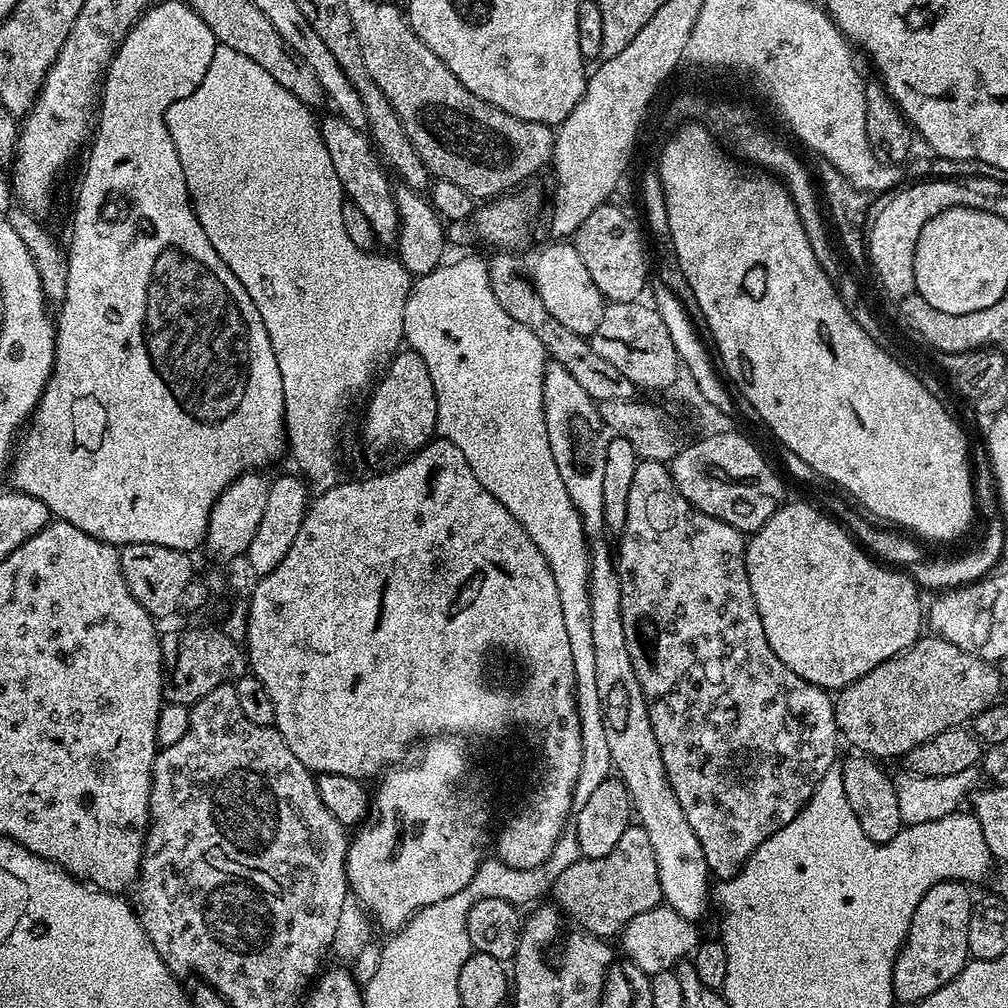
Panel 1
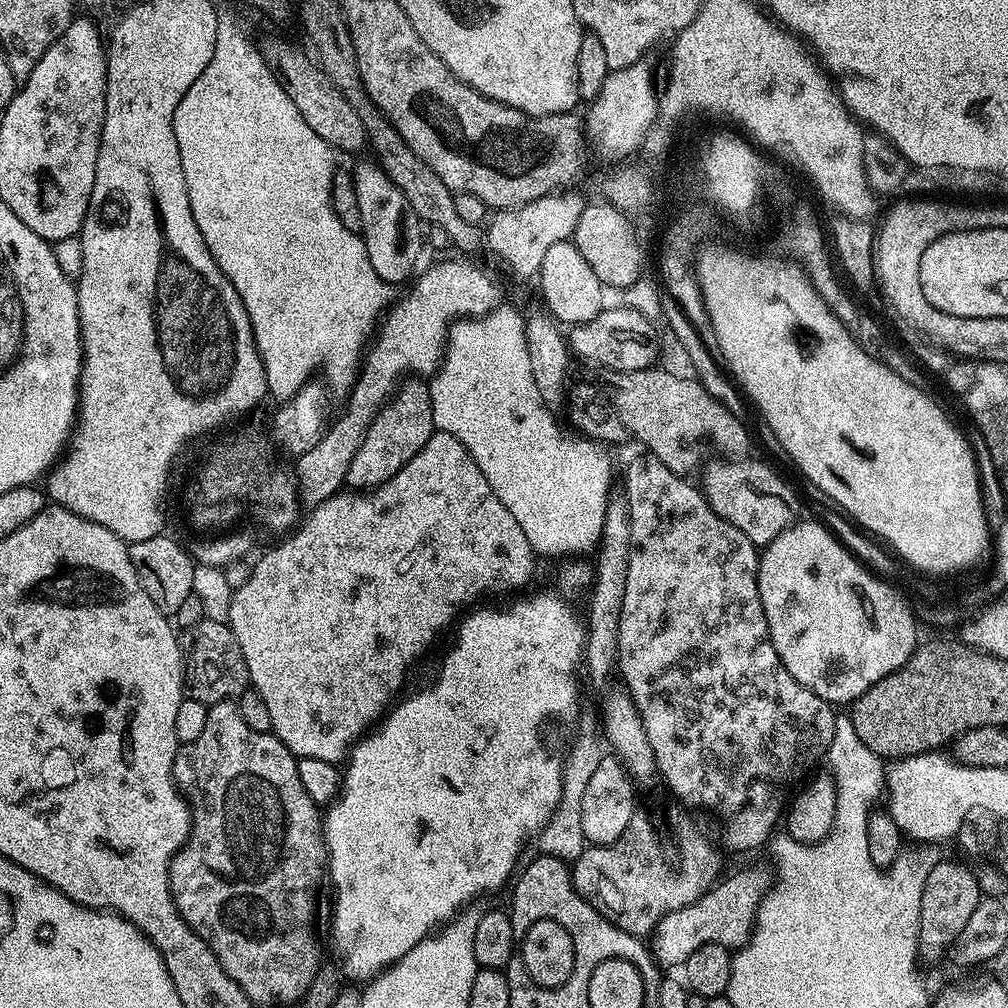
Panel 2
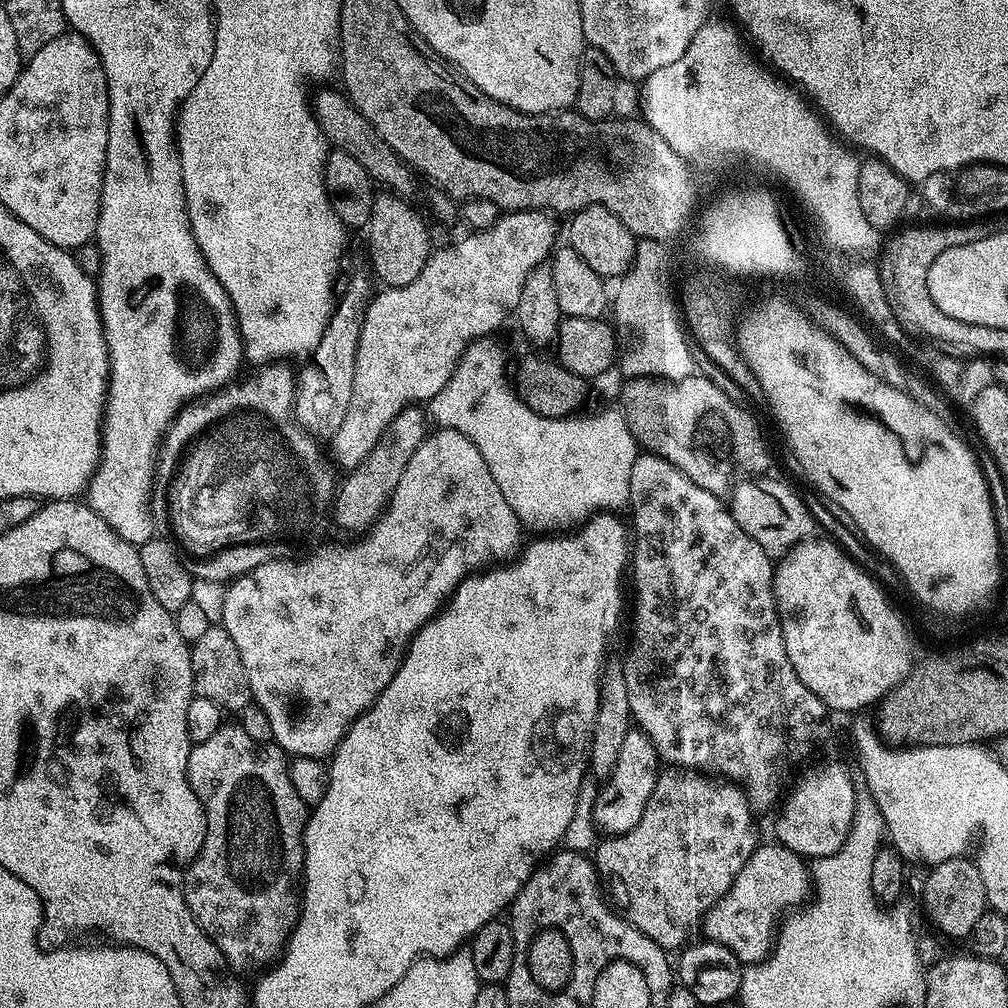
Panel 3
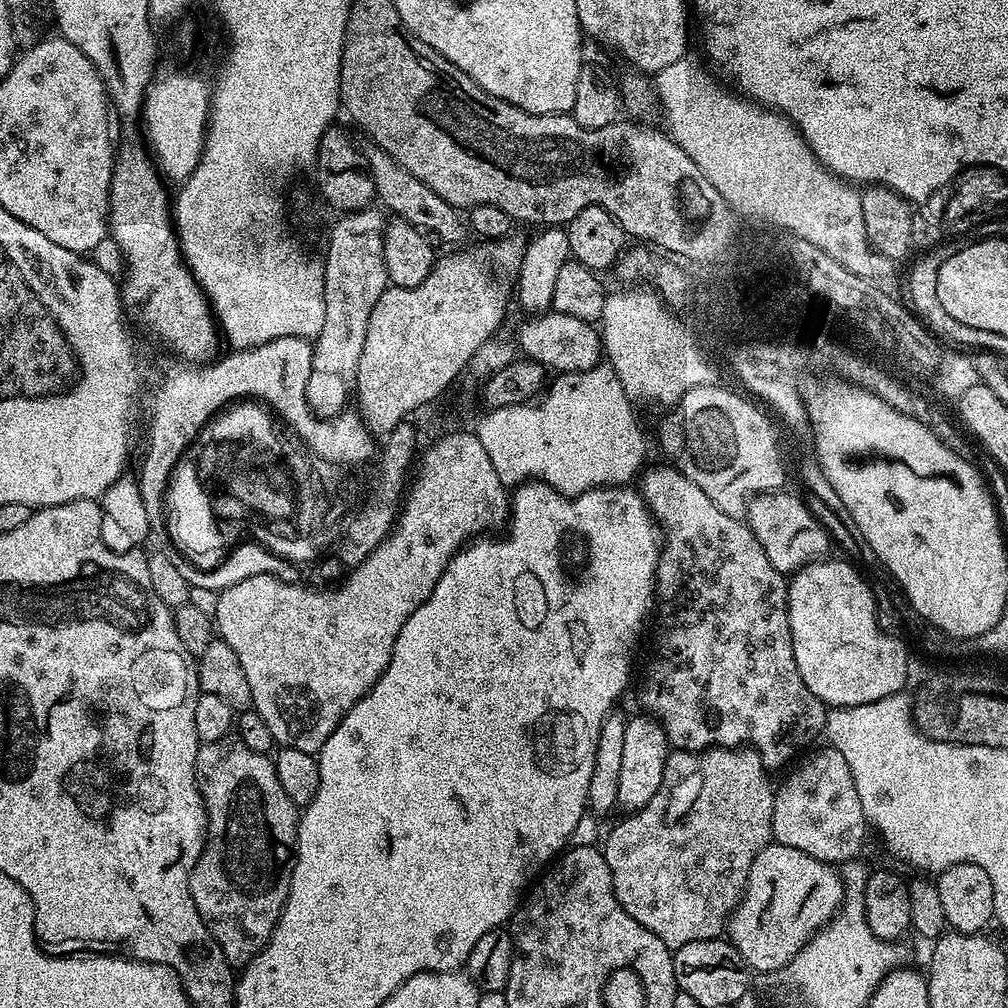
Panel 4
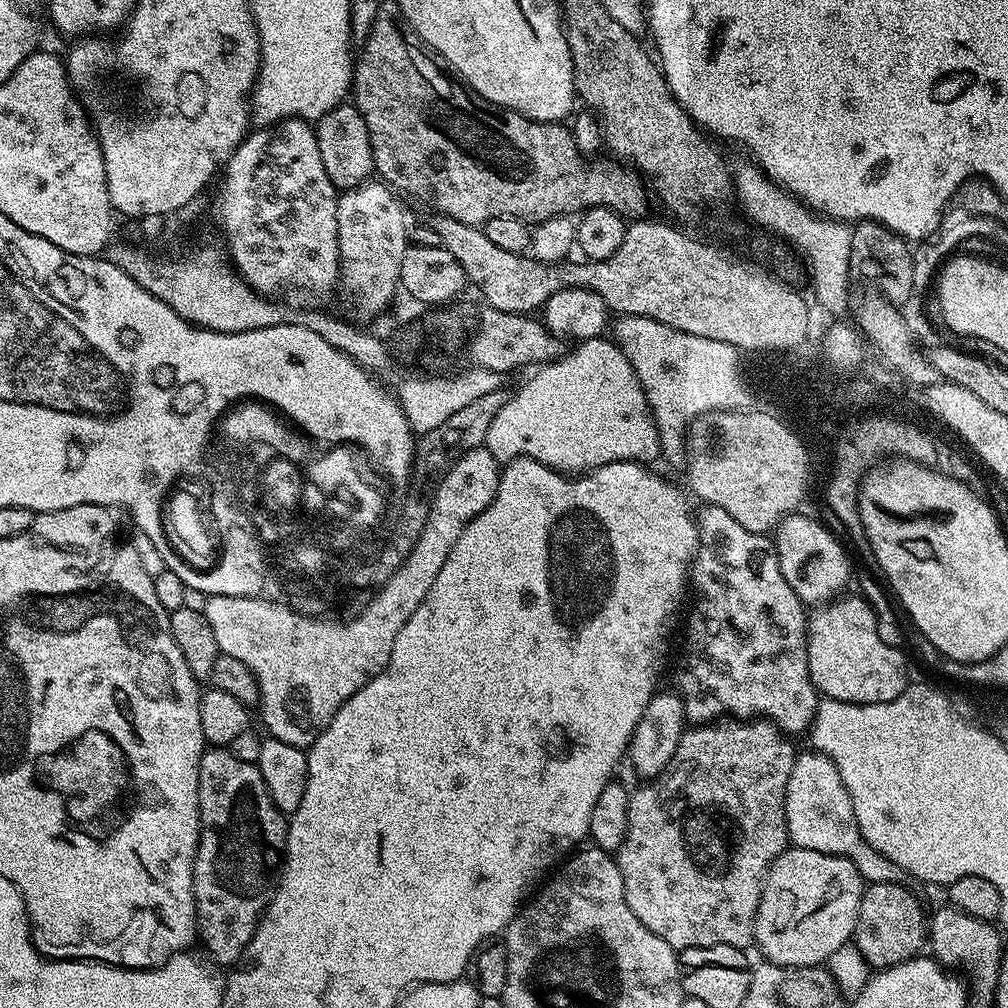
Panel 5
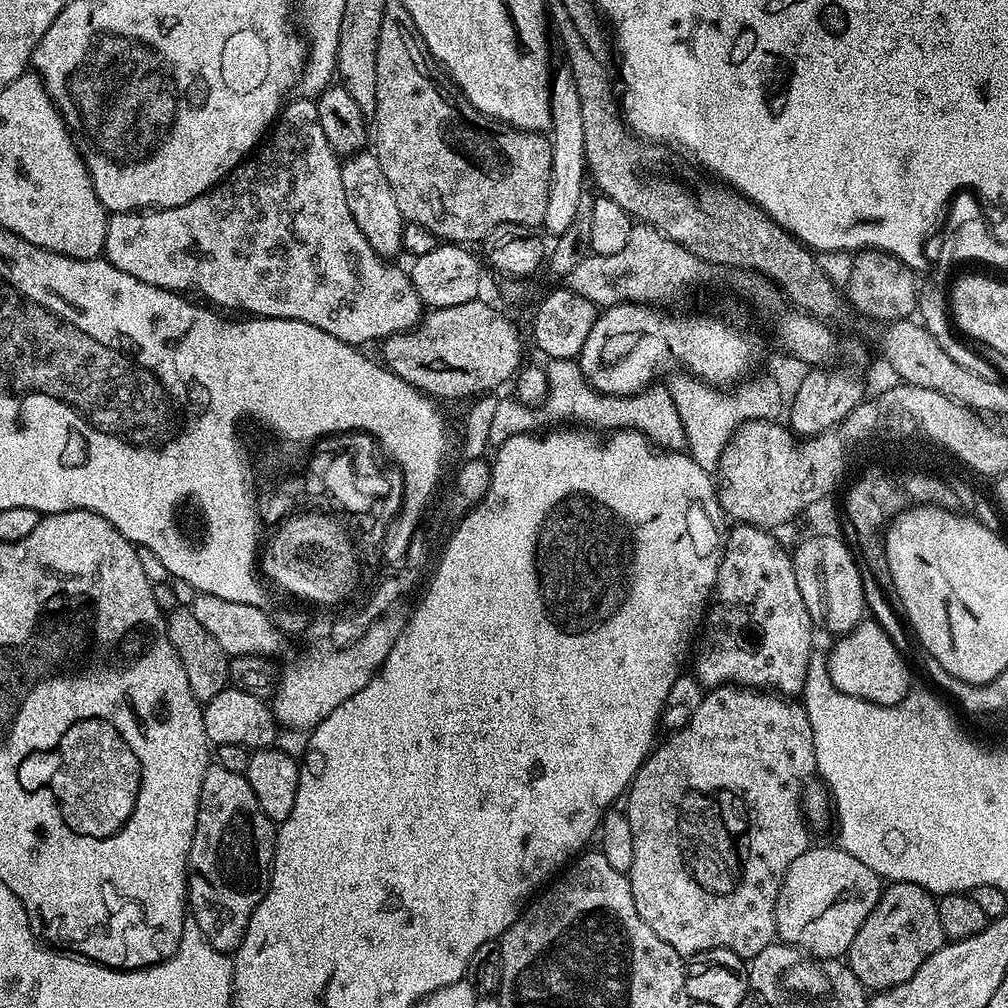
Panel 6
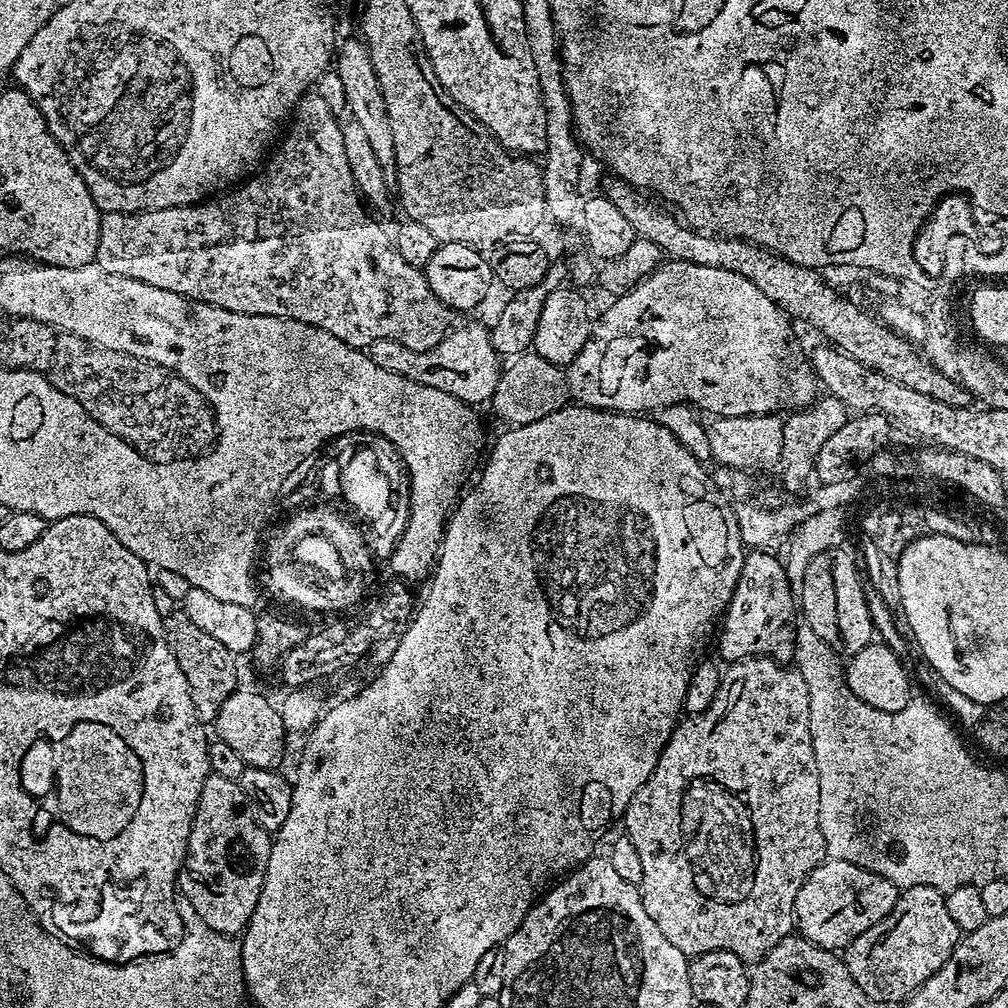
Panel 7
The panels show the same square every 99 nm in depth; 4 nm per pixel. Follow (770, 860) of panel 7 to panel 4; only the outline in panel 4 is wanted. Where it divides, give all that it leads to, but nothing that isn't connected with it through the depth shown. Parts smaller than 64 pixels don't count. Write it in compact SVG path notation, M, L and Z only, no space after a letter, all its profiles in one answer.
M747 746L706 748L703 752L676 750L669 755L666 762L662 786L658 786L658 794L654 794L654 798L650 798L650 802L646 802L646 806L625 815L623 817L625 820L618 821L609 832L607 829L602 840L602 851L606 858L606 866L610 866L610 874L614 882L614 894L618 898L622 910L626 910L626 914L630 914L630 918L634 918L634 922L638 922L642 926L646 926L646 930L658 934L658 938L662 938L662 942L668 948L675 950L686 946L686 942L714 940L725 935L728 920L732 917L732 911L738 907L740 899L744 896L744 887L748 881L750 866L754 862L754 858L758 858L760 851L766 845L773 843L774 840L771 818L774 817L776 793L774 783L772 784L772 780L768 776L771 776L769 769L764 767L762 758L758 755L756 749Z

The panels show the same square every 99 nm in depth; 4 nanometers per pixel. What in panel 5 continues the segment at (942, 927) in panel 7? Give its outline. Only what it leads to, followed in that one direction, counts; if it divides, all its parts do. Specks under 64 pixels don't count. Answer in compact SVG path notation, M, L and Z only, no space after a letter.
M868 884L862 894L862 906L858 910L858 922L854 933L854 946L862 954L869 969L879 970L898 966L921 955L929 939L928 921L920 909L920 900L911 887L903 884Z

